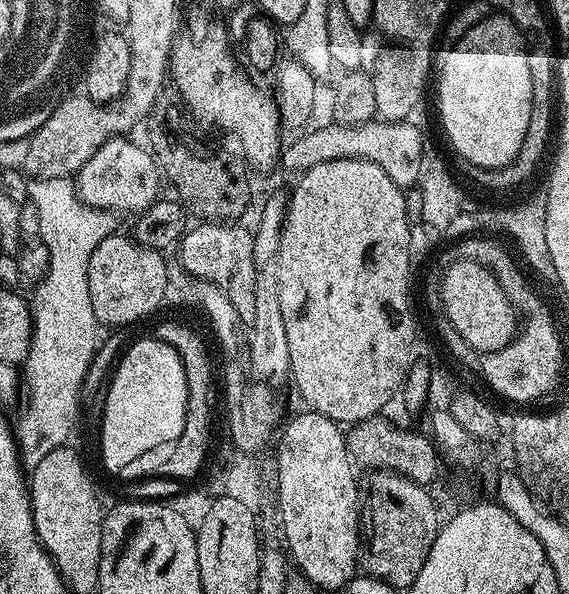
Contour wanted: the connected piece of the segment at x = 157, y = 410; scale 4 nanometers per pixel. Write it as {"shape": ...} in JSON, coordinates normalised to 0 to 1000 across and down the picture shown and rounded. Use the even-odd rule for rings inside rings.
{"shape":[[[262,569],[228,581],[221,593],[223,586],[195,628],[183,690],[172,707],[176,768],[183,773],[185,791],[204,798],[216,796],[221,778],[260,768],[286,747],[308,746],[320,731],[330,668],[327,623],[320,623],[320,603],[306,582]]]}

